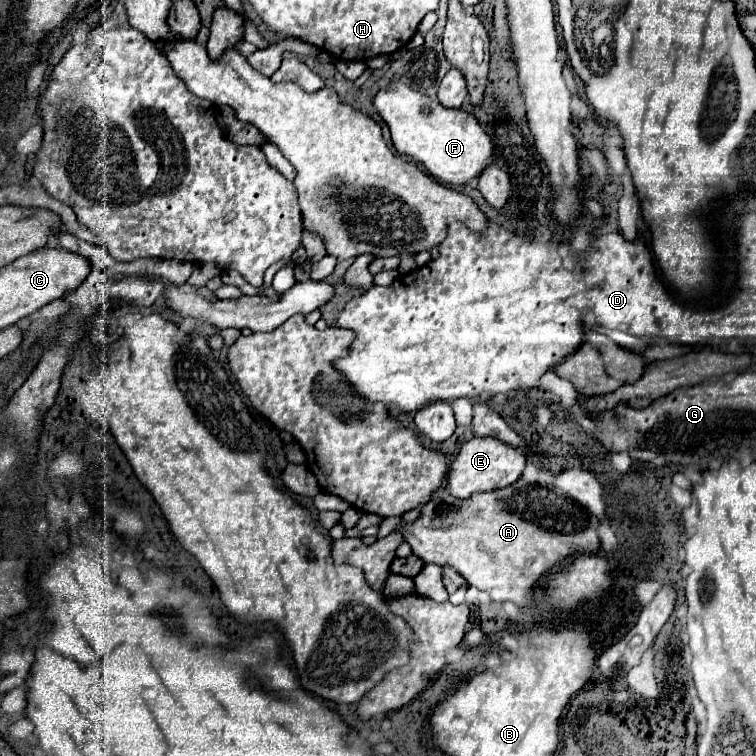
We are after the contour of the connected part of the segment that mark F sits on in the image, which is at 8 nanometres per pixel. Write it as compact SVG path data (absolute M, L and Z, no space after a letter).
M392 82L376 92L372 104L388 124L398 154L420 162L442 184L466 184L492 162L490 136L482 130L478 120L464 110L444 108L438 100L430 100L402 82Z

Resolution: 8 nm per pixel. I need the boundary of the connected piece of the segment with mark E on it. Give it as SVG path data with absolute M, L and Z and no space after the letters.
M472 438L466 442L448 470L448 488L456 498L468 498L472 492L496 490L514 484L526 468L526 454L494 438Z

